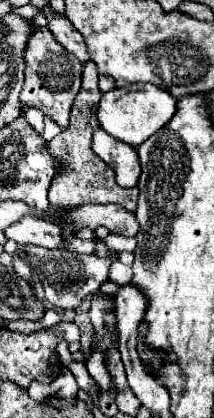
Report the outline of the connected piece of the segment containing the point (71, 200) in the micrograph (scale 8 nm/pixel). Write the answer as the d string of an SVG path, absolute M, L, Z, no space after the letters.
M90 61L82 69L82 87L70 111L70 125L60 135L56 135L48 145L50 155L54 159L60 159L60 173L54 177L48 197L50 197L50 203L58 207L74 207L82 203L118 203L126 211L134 213L136 193L132 191L130 195L130 189L120 187L114 181L114 173L110 173L110 167L100 157L94 157L94 151L90 149L92 131L98 129L94 107L98 107L100 97L102 97L102 91L98 89L98 71L96 71L96 65Z

